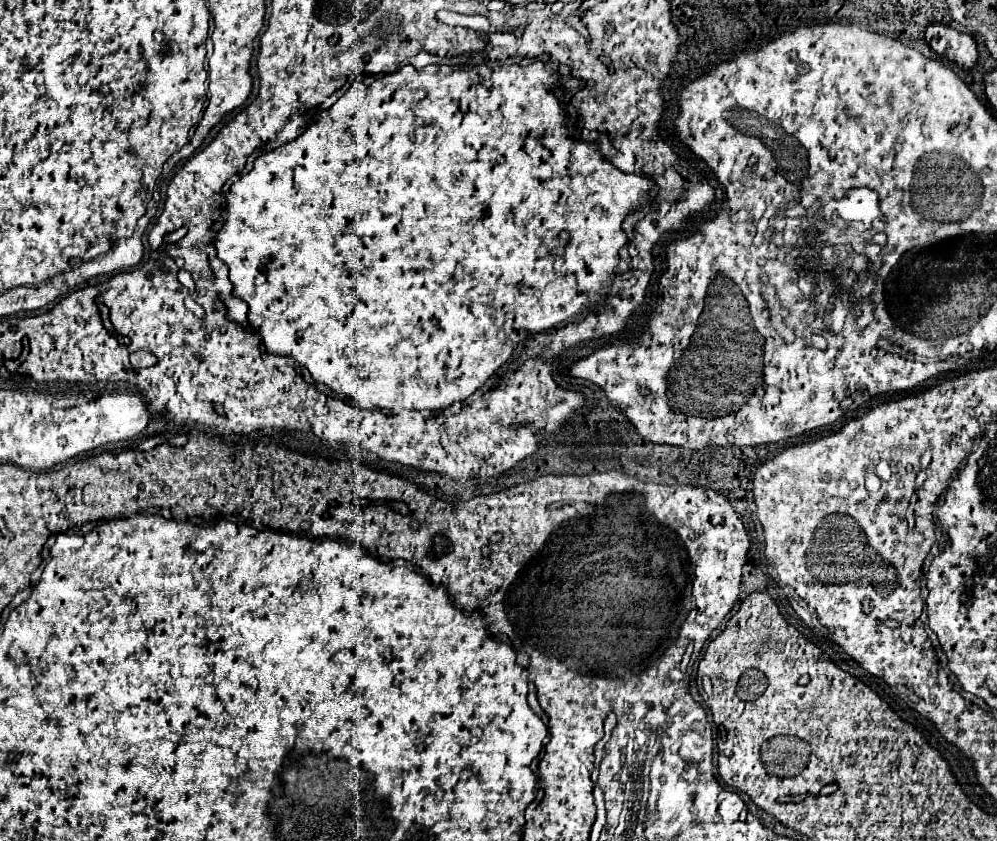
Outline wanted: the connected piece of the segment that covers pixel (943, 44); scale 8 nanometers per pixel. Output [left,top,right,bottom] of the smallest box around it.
[927,27,979,69]

